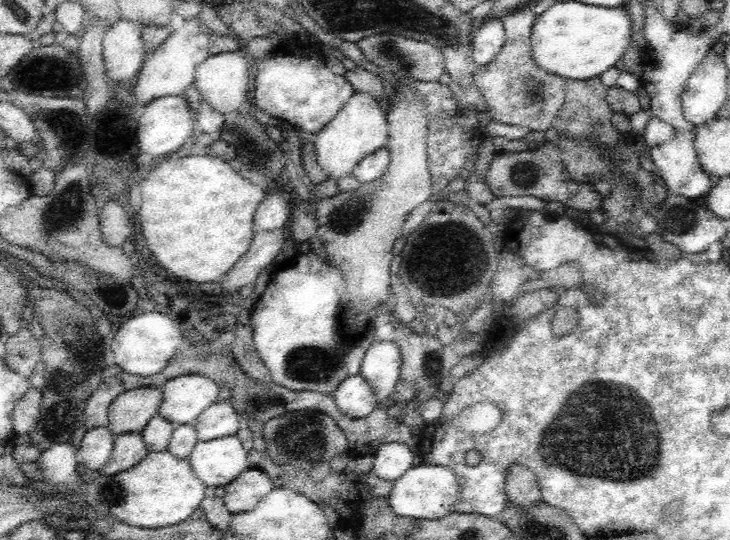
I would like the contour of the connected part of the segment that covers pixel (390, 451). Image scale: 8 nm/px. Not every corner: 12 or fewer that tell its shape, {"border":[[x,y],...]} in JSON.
{"border":[[382,444],[373,471],[390,482],[412,466],[412,450]]}

